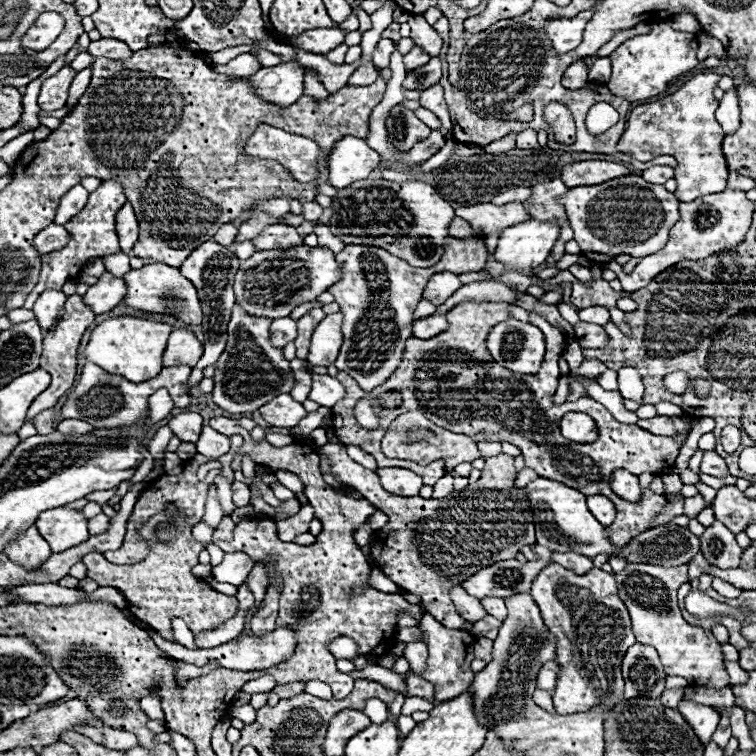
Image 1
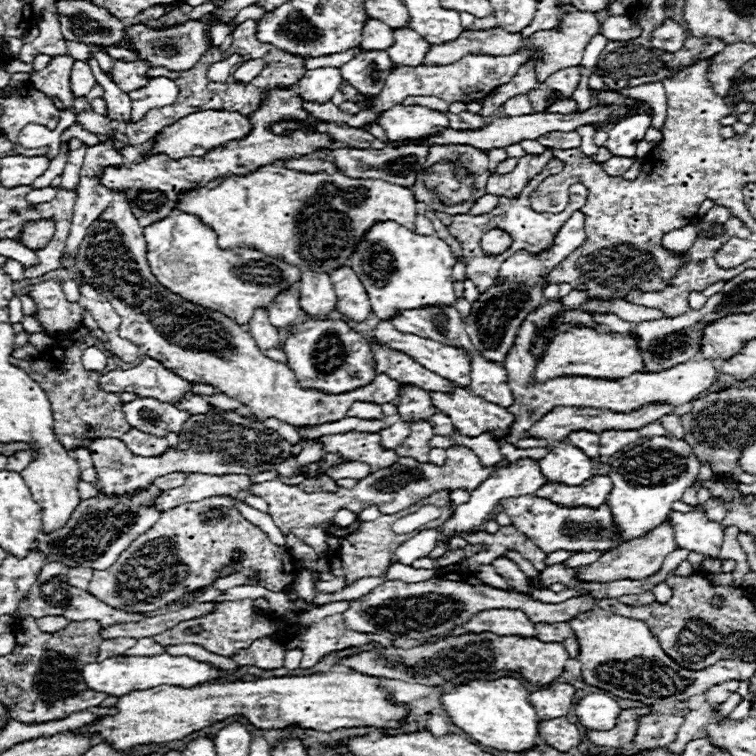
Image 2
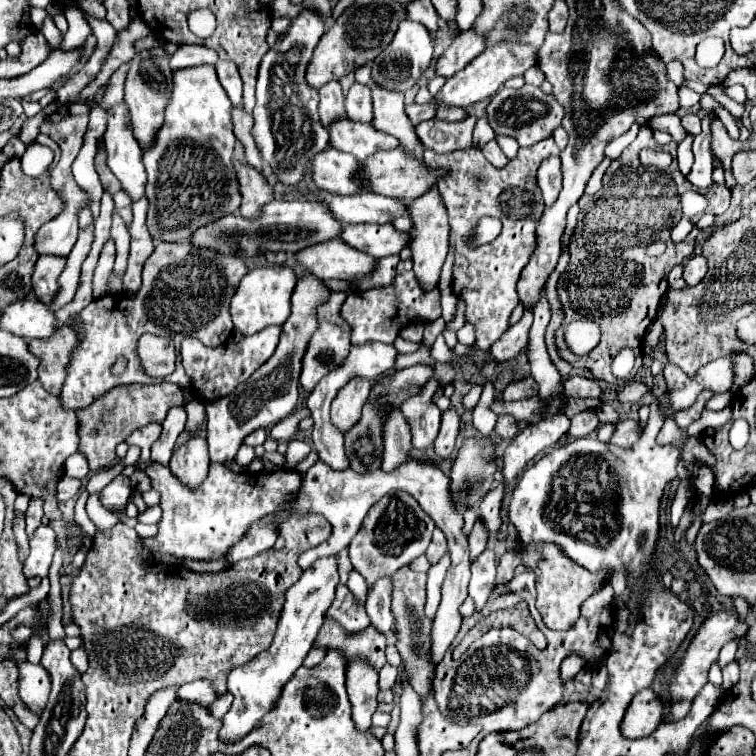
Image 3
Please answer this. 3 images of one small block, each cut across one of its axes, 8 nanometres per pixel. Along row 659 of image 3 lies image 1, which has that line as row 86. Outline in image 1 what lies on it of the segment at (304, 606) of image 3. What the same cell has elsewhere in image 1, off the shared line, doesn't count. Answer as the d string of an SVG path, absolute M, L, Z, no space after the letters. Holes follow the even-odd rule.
M294 60L262 68L250 80L260 98L278 106L290 106L304 94L304 68Z

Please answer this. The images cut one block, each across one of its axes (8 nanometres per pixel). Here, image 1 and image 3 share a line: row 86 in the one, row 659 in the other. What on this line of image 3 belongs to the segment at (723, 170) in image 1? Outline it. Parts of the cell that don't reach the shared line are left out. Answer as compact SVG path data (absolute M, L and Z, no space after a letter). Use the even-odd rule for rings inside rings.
M720 610L720 612L712 612L698 628L698 632L694 634L692 642L688 644L674 676L672 676L672 682L668 686L668 692L670 692L670 712L666 716L668 722L678 722L682 720L688 712L690 712L690 704L692 704L692 698L702 690L702 686L708 682L708 670L712 666L712 662L718 658L720 654L720 648L730 642L732 638L740 638L742 634L746 632L746 622L744 618L740 618L736 612L732 610Z

